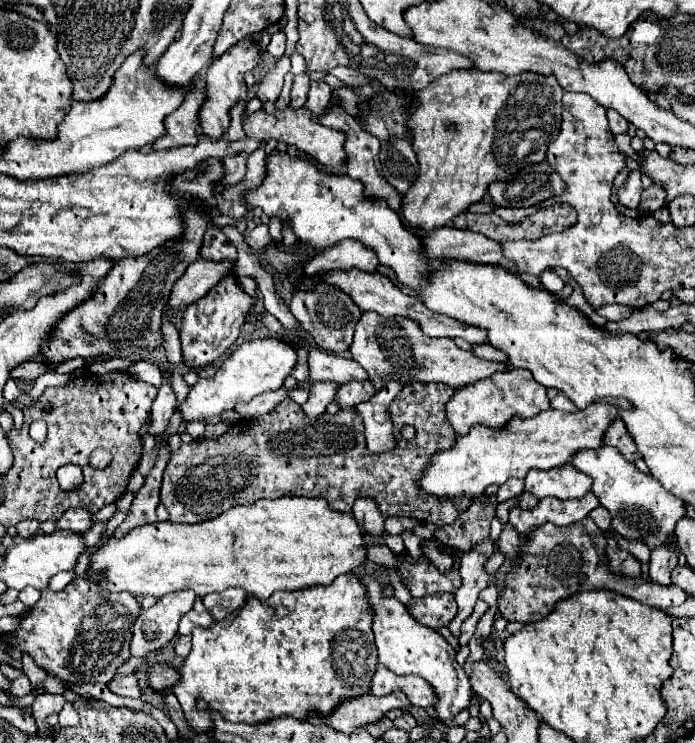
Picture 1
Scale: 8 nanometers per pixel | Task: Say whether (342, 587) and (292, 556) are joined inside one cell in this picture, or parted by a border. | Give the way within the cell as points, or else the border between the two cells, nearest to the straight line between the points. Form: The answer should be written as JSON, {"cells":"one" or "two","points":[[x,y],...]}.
{"cells":"two","points":[[247,594],[255,595],[260,601],[264,602],[276,591],[293,591],[305,589],[312,585],[329,585],[340,575],[352,572]]}

